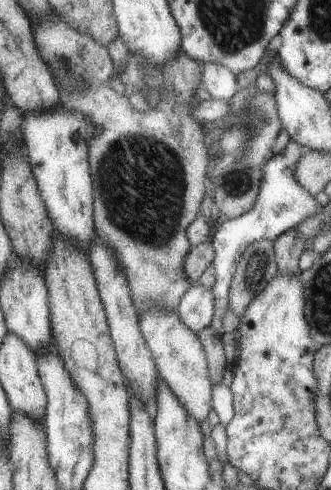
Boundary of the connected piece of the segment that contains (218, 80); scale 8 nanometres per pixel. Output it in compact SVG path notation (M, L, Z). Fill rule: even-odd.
M204 62L201 69L203 88L208 91L212 99L229 102L237 97L239 85L230 68L214 62Z

